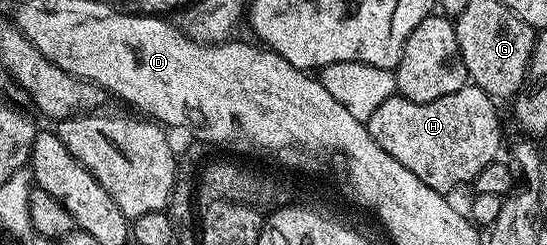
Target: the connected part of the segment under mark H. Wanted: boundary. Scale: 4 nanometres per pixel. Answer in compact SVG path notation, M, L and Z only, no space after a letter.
M466 83L459 91L451 91L451 95L443 95L443 99L431 103L415 103L400 95L388 97L367 124L371 139L391 159L399 159L427 187L449 195L456 185L468 186L483 167L498 160L501 117L497 114L497 105L478 85Z

